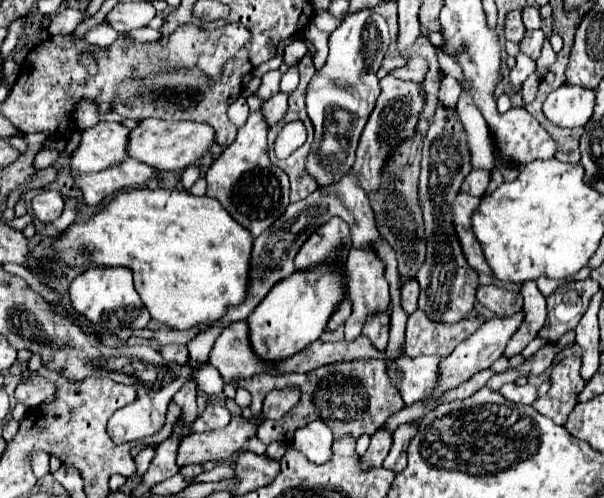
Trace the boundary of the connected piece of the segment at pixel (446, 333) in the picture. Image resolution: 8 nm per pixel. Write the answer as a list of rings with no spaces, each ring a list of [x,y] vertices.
[[[417,309],[407,319],[405,333],[405,355],[449,355],[463,339],[473,335],[485,323],[483,317],[463,319],[459,323],[431,321],[425,311]]]

